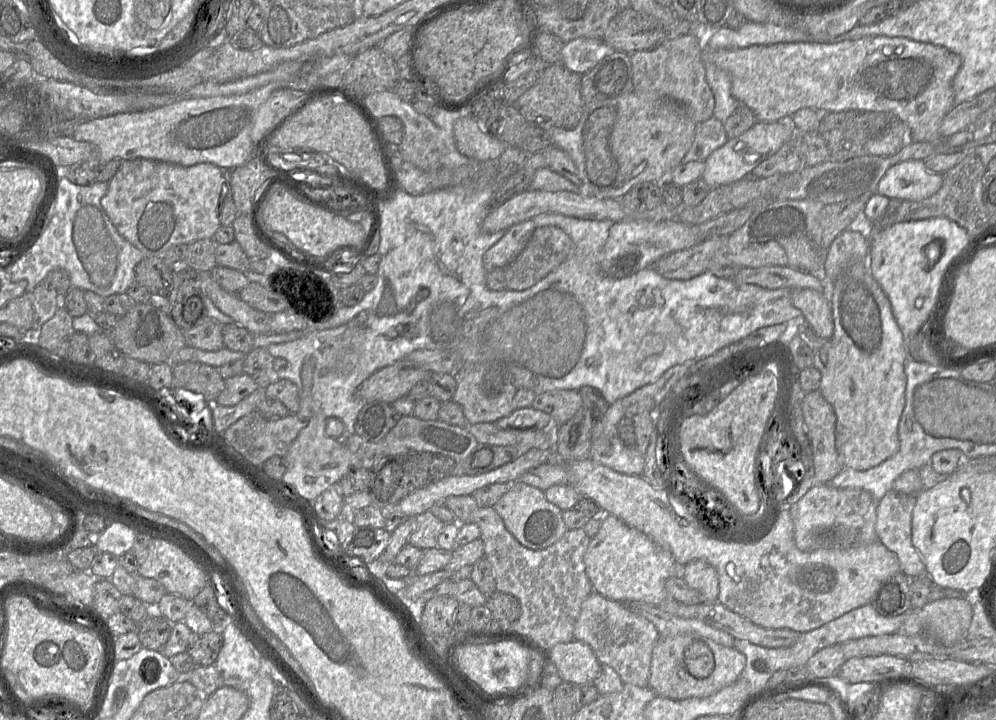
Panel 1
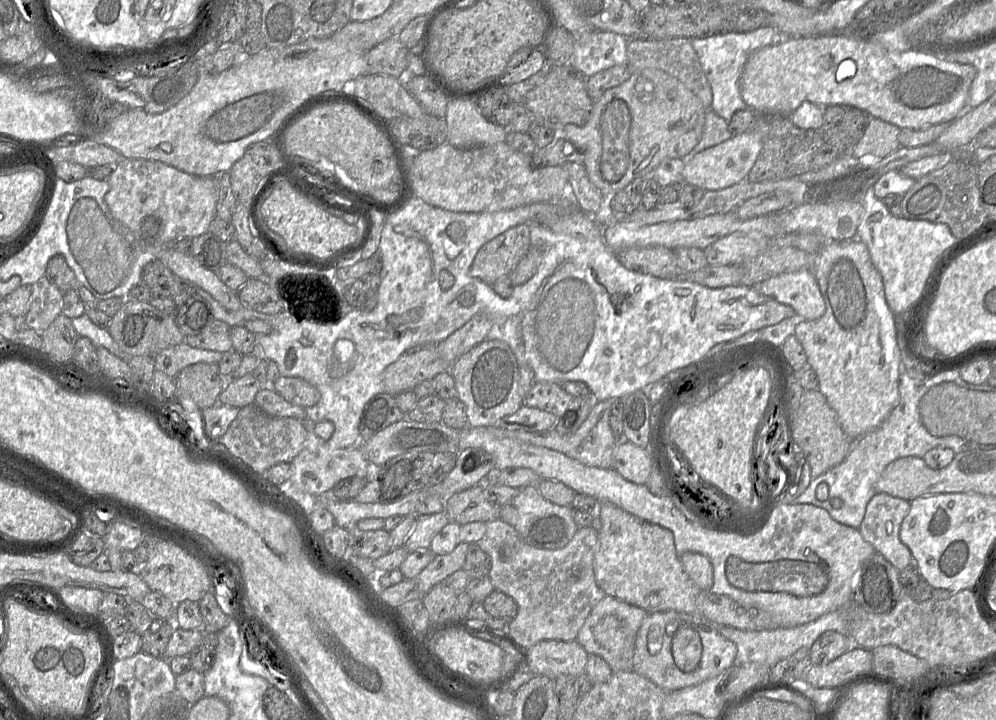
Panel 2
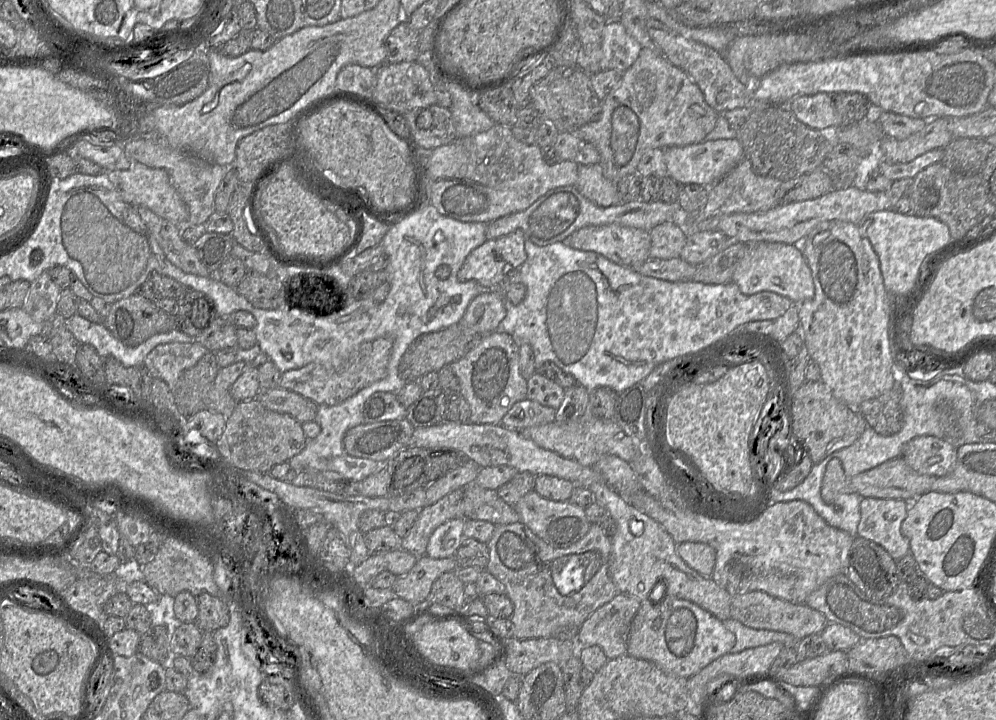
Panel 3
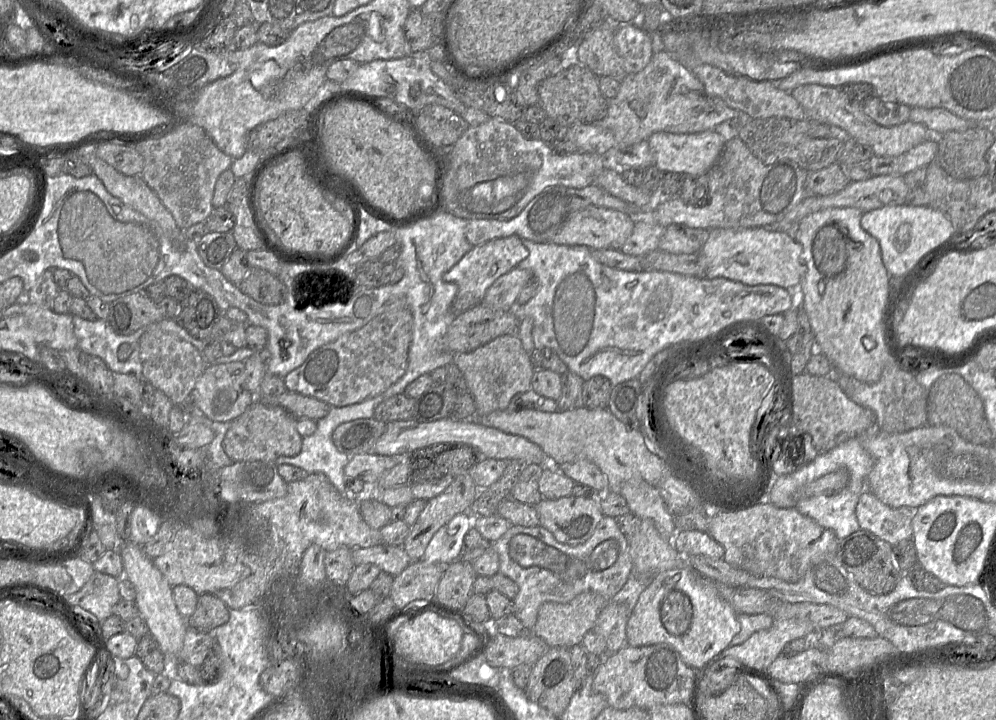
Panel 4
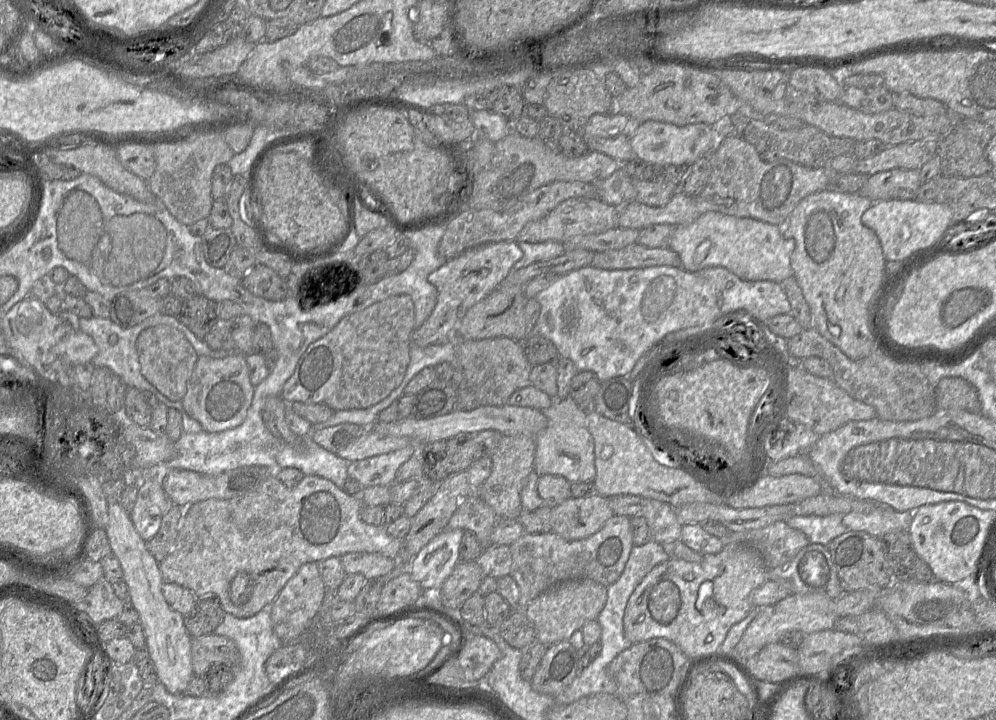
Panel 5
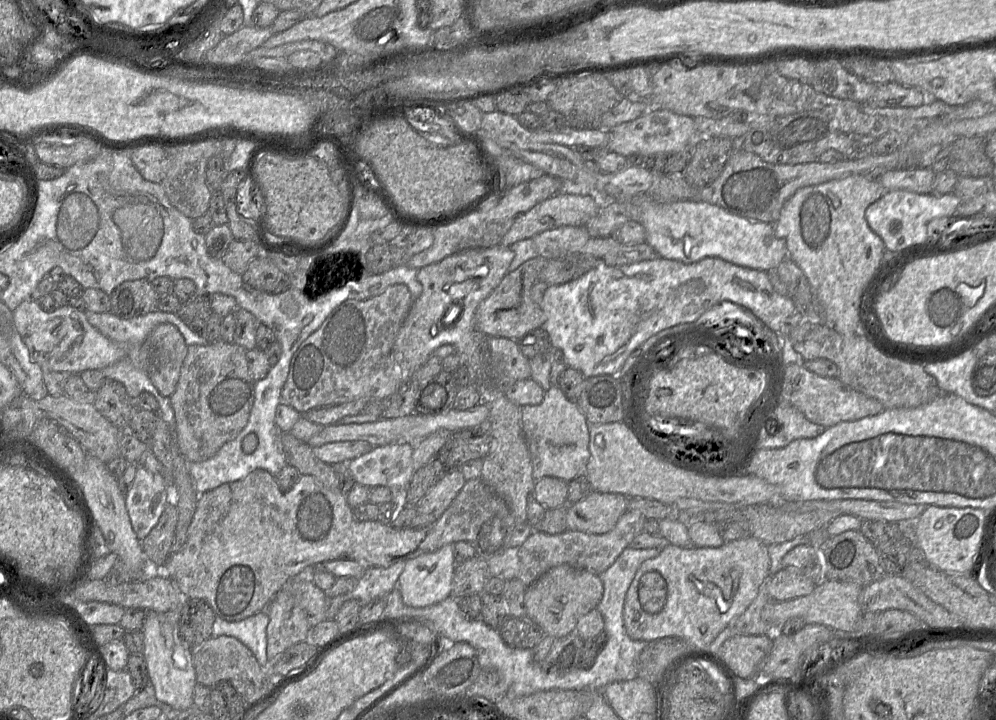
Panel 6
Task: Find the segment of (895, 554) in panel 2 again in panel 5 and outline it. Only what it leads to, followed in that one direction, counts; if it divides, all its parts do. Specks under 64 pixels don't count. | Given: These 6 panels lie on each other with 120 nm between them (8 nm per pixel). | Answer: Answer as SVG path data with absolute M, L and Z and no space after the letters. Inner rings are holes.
M878 505L869 513L849 512L843 515L849 531L865 531L875 537L894 530L908 530L912 523L909 511L896 511L889 505Z

